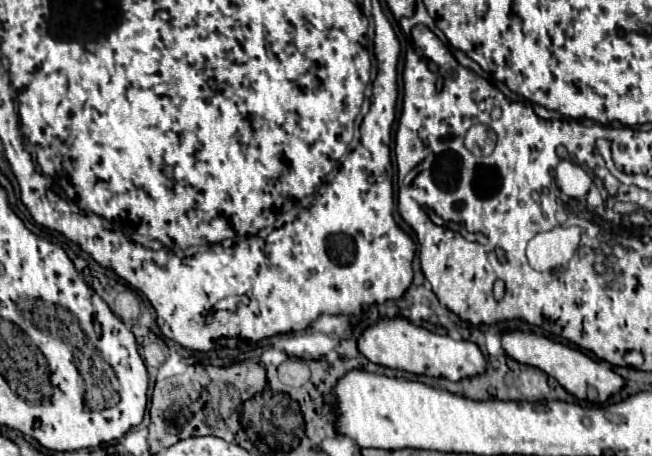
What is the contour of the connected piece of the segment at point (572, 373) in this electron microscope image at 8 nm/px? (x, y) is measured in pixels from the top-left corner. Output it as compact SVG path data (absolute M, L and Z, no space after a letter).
M521 329L503 331L501 333L501 347L503 347L505 355L509 355L511 359L525 363L525 365L533 365L533 367L545 371L547 375L555 377L561 383L561 387L565 387L577 399L587 399L587 393L593 387L597 391L597 401L605 403L607 397L611 397L613 393L617 393L623 387L623 379L617 373L613 373L613 369L607 367L605 363L593 361L577 349L571 349L563 343L555 343L555 341L551 341L543 335L531 333L531 331L521 331Z

